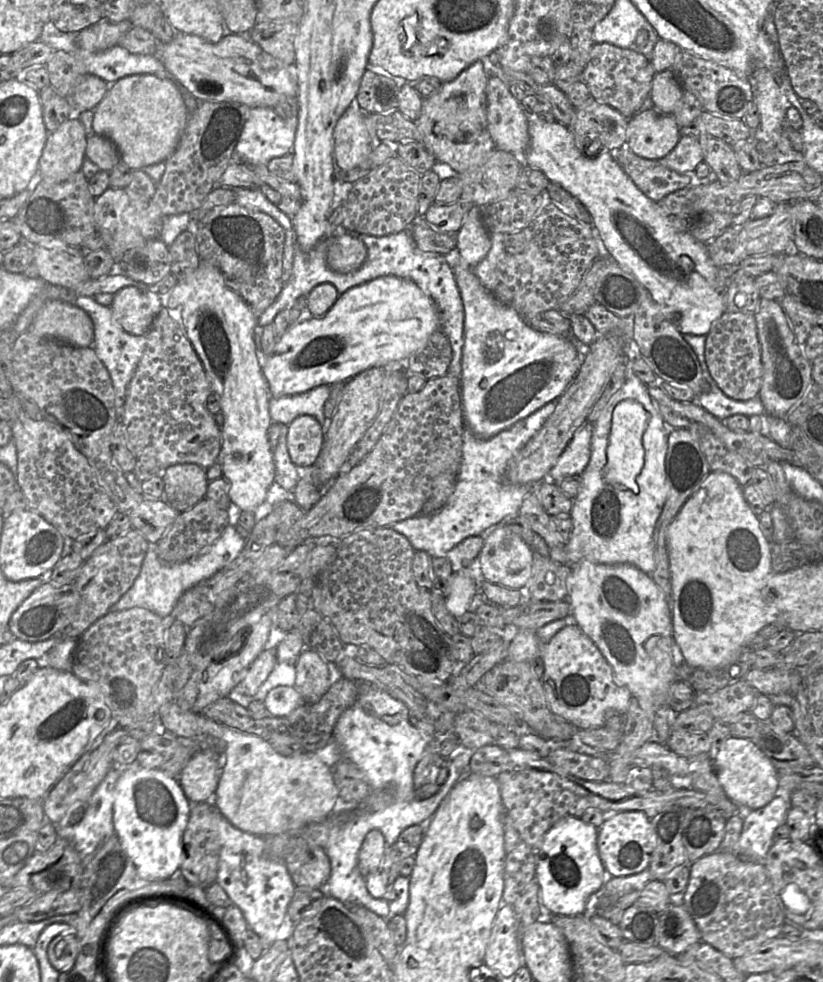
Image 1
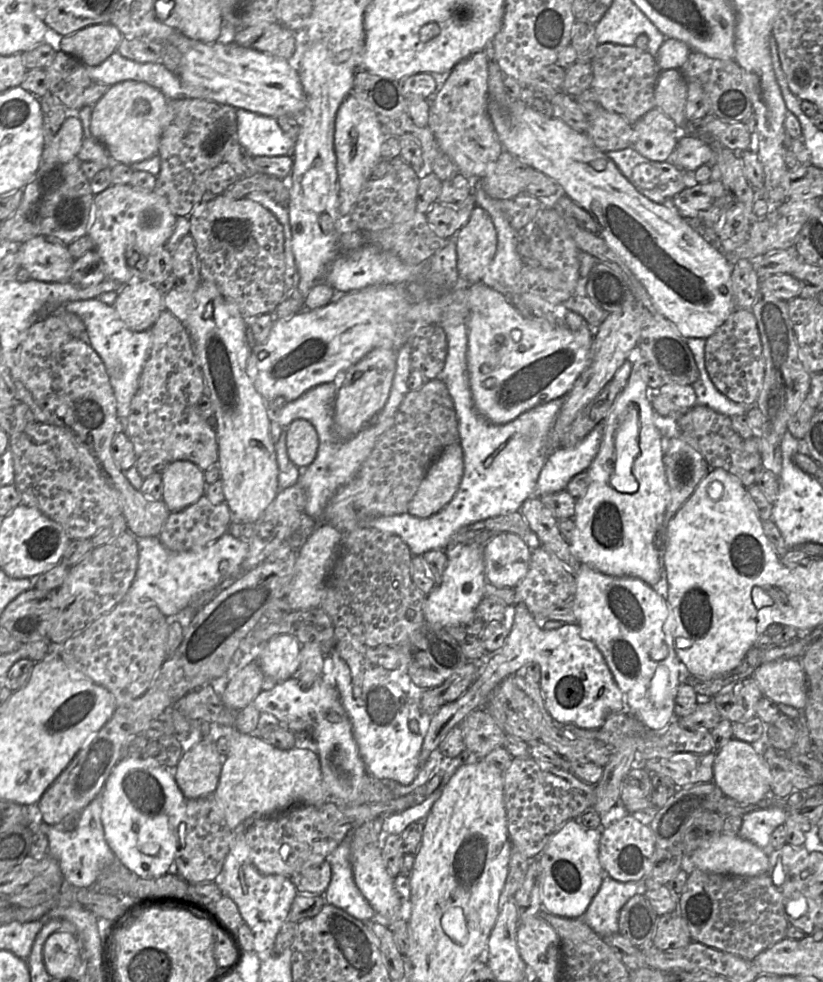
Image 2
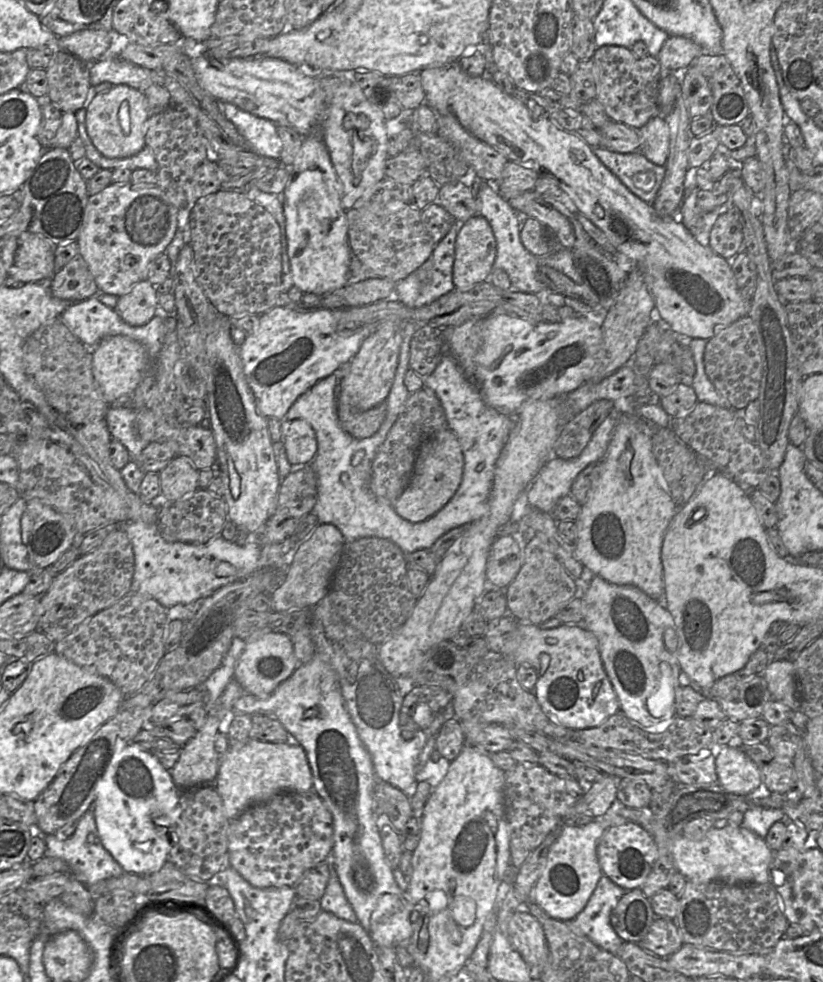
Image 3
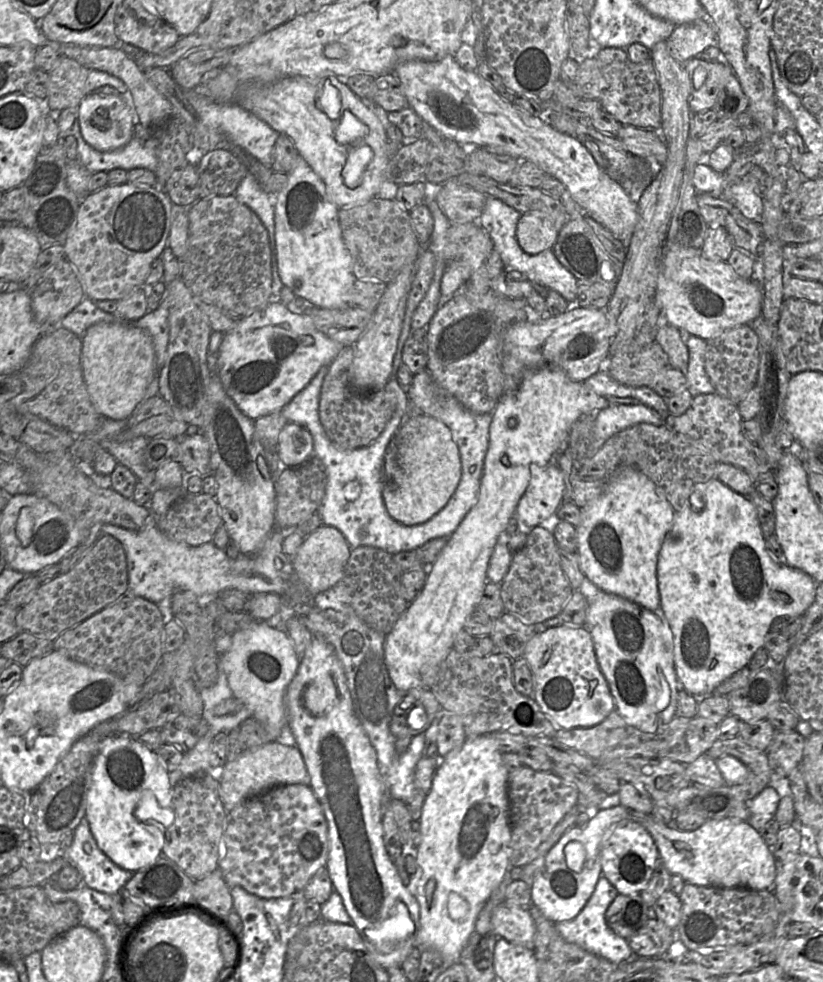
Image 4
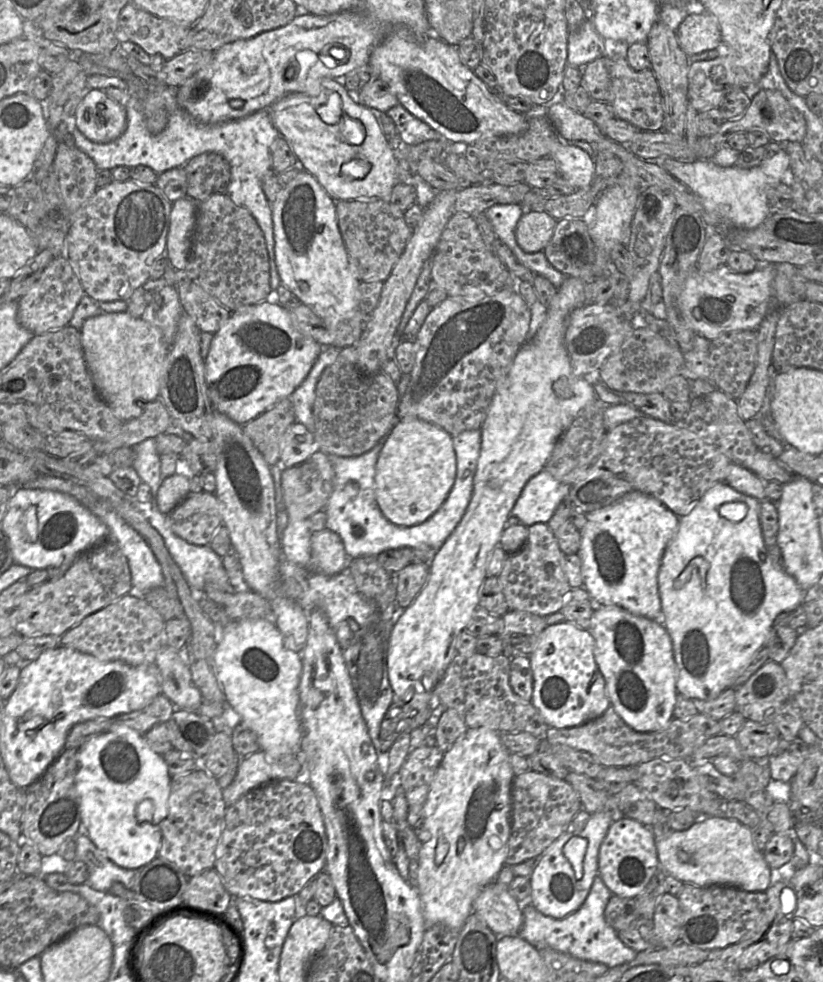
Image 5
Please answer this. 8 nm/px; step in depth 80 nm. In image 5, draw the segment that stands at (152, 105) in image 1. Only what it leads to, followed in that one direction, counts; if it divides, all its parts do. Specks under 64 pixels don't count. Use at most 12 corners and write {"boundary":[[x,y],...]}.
{"boundary":[[87,89],[77,129],[109,143],[126,129],[126,109],[104,91]]}

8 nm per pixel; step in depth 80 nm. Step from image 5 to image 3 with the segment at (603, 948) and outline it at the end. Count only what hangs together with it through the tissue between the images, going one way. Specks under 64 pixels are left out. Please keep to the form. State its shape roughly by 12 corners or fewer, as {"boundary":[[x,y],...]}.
{"boundary":[[602,874],[572,923],[618,955],[623,940],[610,914],[626,890]]}

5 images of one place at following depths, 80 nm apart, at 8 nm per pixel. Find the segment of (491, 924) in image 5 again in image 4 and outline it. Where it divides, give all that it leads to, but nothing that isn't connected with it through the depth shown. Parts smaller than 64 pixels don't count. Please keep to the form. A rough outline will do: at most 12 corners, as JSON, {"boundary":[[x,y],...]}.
{"boundary":[[514,901],[493,909],[498,937],[534,949],[529,909]]}

